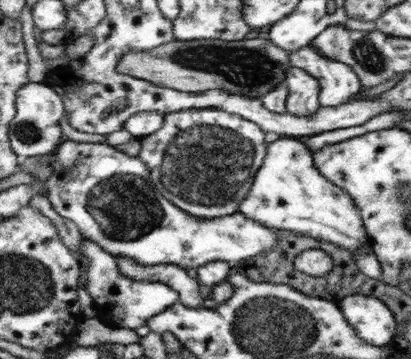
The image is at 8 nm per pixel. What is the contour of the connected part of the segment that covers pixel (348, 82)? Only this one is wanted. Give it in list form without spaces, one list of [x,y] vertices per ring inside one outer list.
[[[306,46],[290,55],[292,66],[309,71],[321,83],[322,106],[341,106],[359,97],[362,80],[352,66],[327,58],[317,46]]]

